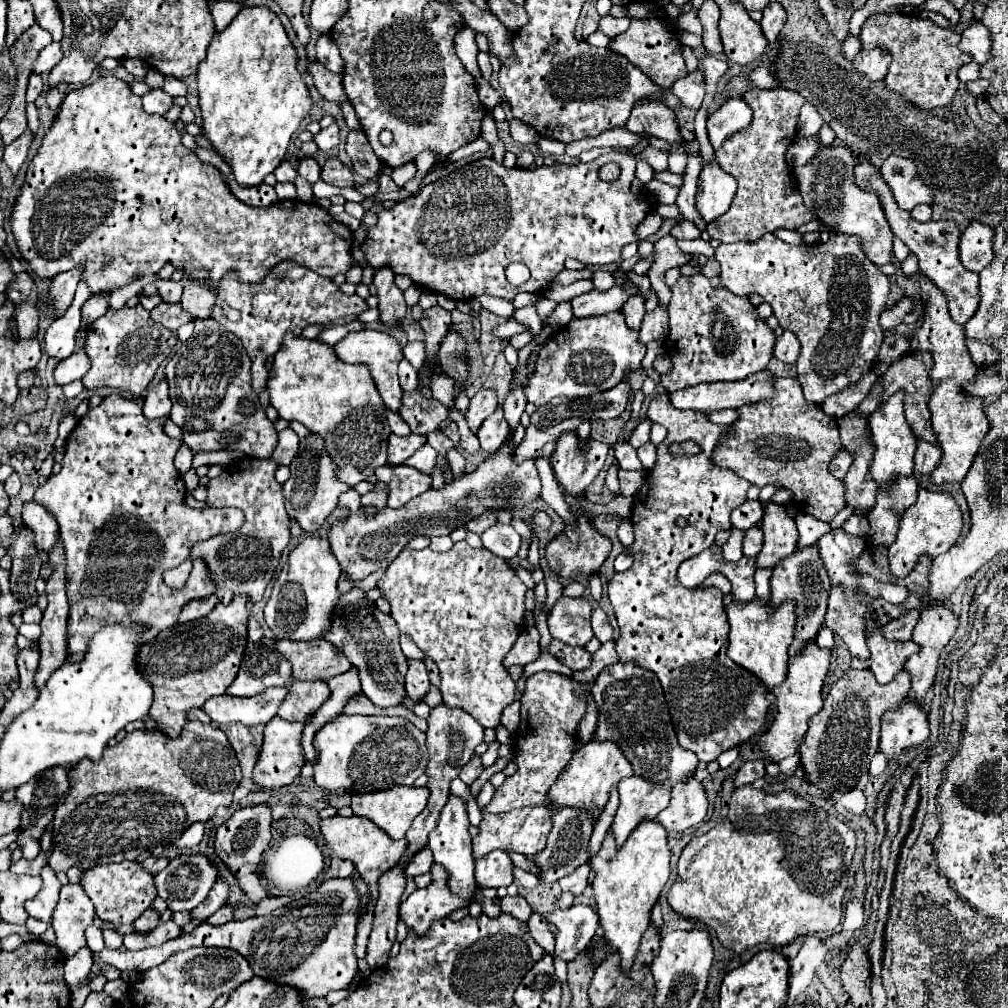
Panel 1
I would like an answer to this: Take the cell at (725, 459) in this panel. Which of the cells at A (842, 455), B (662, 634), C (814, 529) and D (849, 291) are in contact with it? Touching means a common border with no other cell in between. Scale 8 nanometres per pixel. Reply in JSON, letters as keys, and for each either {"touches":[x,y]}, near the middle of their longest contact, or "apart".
{"A":{"touches":[830,462]},"B":{"touches":[726,467]},"C":{"touches":[814,516]},"D":{"touches":[803,394]}}

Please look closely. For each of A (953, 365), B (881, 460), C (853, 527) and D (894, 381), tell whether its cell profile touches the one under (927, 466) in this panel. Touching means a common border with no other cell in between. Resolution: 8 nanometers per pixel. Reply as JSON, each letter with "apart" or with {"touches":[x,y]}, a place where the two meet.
{"A":{"touches":[940,460]},"B":{"touches":[914,457]},"C":"apart","D":{"touches":[928,442]}}

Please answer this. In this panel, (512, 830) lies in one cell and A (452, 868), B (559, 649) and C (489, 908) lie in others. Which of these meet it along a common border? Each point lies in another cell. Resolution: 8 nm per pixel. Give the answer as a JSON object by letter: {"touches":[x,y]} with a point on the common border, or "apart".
{"A":{"touches":[471,849]},"B":"apart","C":"apart"}

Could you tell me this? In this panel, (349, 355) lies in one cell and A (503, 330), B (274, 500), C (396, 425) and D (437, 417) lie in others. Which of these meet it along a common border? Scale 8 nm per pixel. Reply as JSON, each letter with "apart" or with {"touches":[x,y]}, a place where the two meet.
{"A":"apart","B":"apart","C":{"touches":[392,410]},"D":{"touches":[401,402]}}

